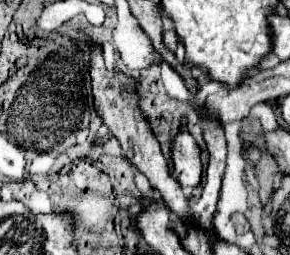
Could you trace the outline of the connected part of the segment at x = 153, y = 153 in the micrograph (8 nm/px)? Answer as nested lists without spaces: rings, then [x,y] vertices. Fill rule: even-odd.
[[[92,47],[92,65],[90,65],[90,75],[92,75],[92,91],[94,91],[94,107],[100,113],[102,121],[108,125],[110,135],[116,137],[116,141],[120,143],[124,157],[128,159],[128,163],[132,163],[142,175],[148,177],[150,185],[160,193],[160,197],[164,199],[166,207],[178,215],[180,219],[188,219],[188,197],[184,195],[180,183],[176,183],[176,179],[170,175],[168,163],[160,151],[160,145],[156,143],[156,137],[152,135],[152,131],[148,131],[148,123],[144,123],[144,119],[140,119],[138,111],[136,111],[136,83],[116,71],[108,71],[104,65],[104,57],[102,57],[102,49],[100,47]],[[118,83],[124,83],[126,91],[130,93],[128,99],[124,99],[120,95]]]

